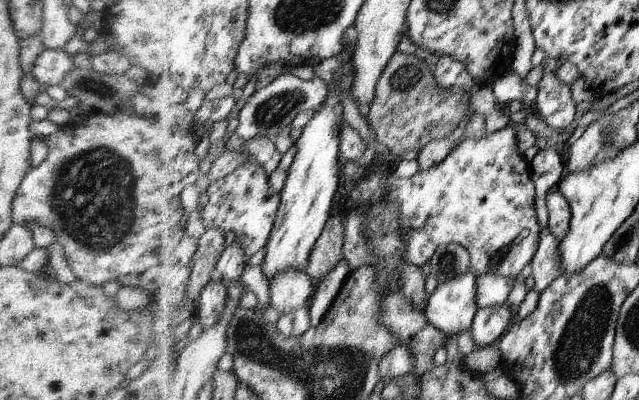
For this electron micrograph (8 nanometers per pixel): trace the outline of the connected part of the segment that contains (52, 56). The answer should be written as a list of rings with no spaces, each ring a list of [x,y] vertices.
[[[45,49],[39,53],[31,74],[45,87],[59,85],[74,67],[72,57],[65,51]]]

